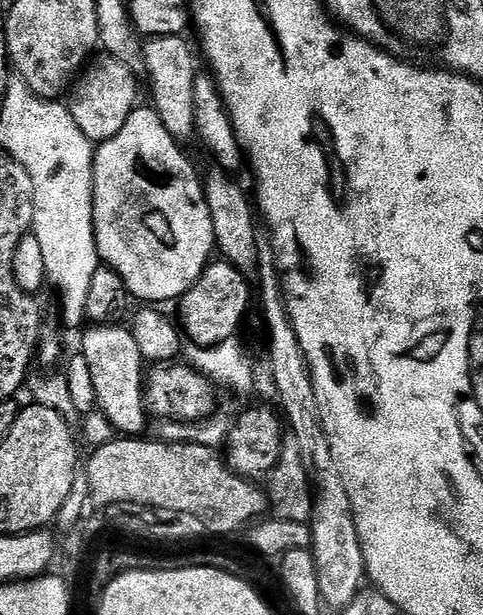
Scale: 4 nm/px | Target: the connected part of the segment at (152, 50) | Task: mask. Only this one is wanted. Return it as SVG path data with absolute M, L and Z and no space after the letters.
M180 35L156 36L147 38L141 46L141 62L146 71L152 105L159 119L173 139L184 139L195 136L194 121L194 80L197 77L192 53Z

